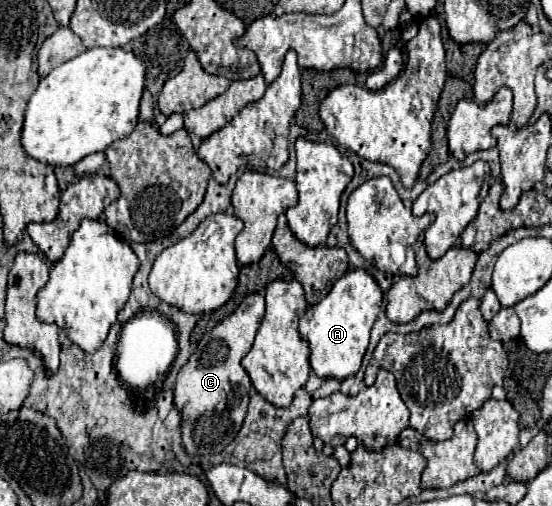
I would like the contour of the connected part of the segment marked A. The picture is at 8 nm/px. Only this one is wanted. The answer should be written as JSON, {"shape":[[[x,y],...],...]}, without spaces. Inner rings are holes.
{"shape":[[[362,268],[348,270],[338,278],[324,300],[310,306],[300,318],[300,336],[310,344],[310,366],[320,378],[348,378],[360,370],[368,348],[372,324],[380,312],[382,290],[376,278]]]}

